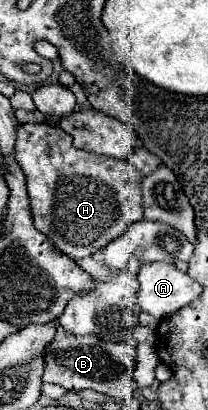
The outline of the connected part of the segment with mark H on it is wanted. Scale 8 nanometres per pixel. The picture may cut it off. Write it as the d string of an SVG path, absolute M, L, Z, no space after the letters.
M20 124L16 140L16 160L28 182L28 196L32 206L34 224L56 250L80 260L102 250L108 242L116 240L132 222L144 220L142 214L142 176L132 168L128 160L114 160L98 156L86 150L78 150L72 144L72 136L56 124Z

